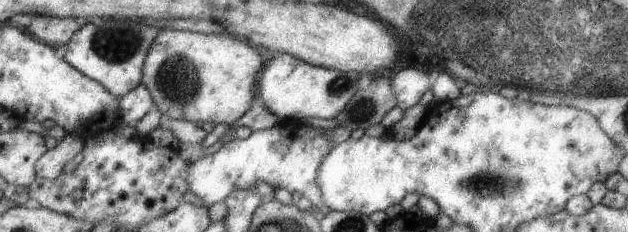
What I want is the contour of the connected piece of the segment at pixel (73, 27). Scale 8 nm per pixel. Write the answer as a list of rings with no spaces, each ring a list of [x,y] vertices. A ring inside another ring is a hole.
[[[35,16],[33,22],[27,27],[27,30],[39,41],[56,48],[68,44],[85,22],[87,22],[87,20],[77,22],[77,20],[73,20],[73,18],[47,18],[47,16]]]

